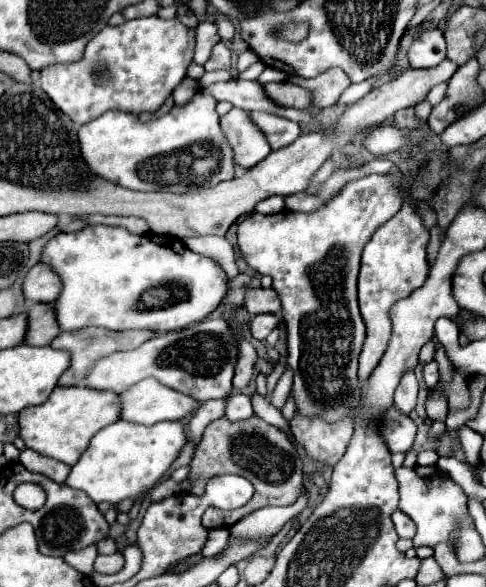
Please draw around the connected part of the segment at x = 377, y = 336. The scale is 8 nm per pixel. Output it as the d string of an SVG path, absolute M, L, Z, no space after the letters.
M403 204L403 208L381 228L375 230L371 240L363 248L361 256L361 272L359 272L359 308L363 314L363 320L367 324L367 338L363 344L363 352L359 358L359 380L363 388L367 386L367 380L375 366L379 364L389 338L391 338L391 320L389 320L389 308L401 298L411 296L415 288L423 286L423 280L427 280L429 264L427 264L427 248L429 232L423 226L423 220L417 216L413 204Z

